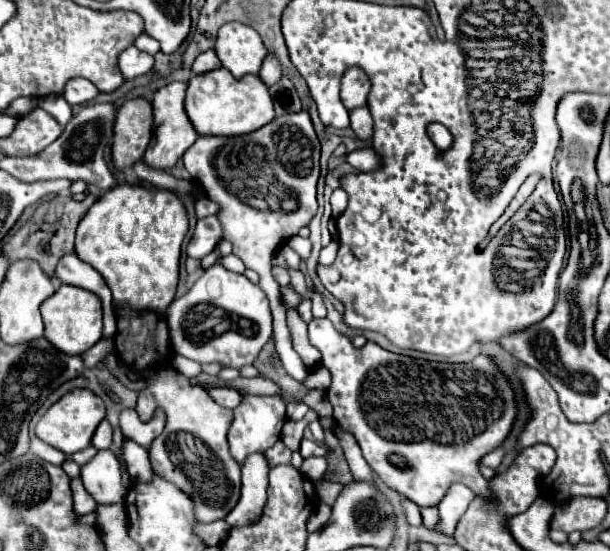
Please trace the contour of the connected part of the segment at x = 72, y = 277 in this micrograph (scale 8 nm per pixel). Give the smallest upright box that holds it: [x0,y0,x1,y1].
[56,253,116,339]

